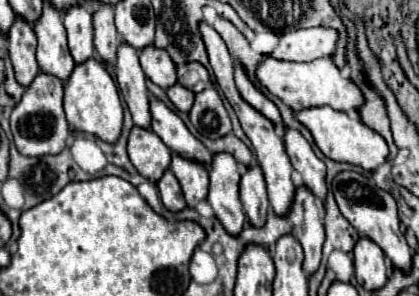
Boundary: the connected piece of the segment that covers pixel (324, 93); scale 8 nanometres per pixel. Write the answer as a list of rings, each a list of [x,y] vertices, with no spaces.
[[[268,56],[256,70],[258,80],[278,98],[282,98],[284,104],[288,104],[294,112],[306,110],[306,108],[320,108],[320,106],[332,106],[340,112],[356,112],[360,106],[364,106],[364,94],[362,90],[346,78],[340,68],[334,64],[332,58],[318,58],[314,62],[284,62]]]

